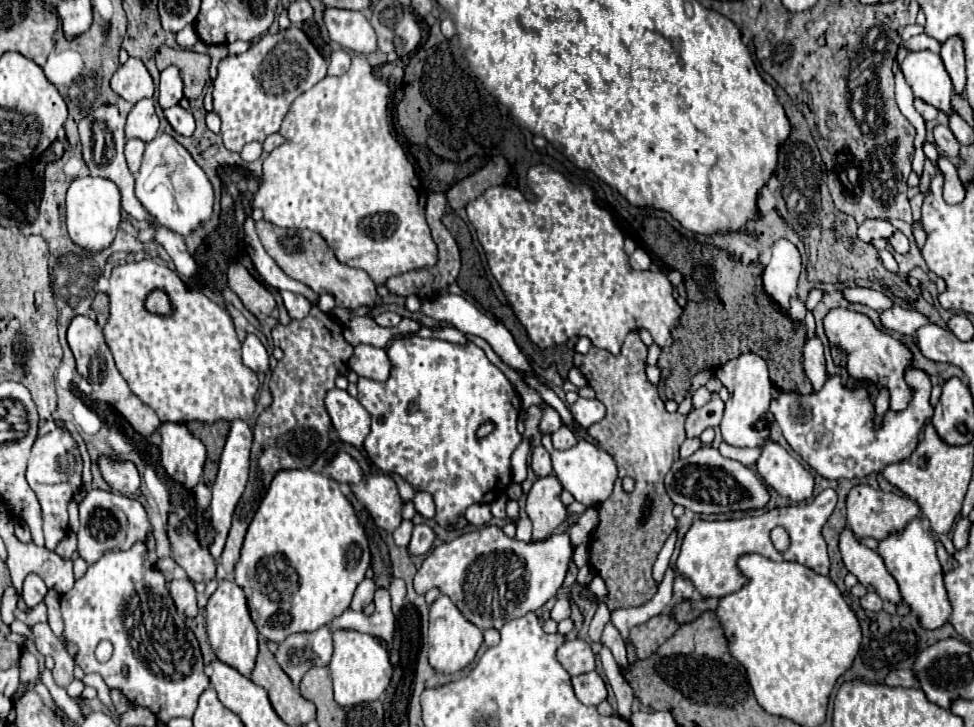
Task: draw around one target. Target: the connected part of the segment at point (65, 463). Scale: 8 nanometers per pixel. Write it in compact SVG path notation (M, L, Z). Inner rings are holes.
M58 427L58 429L36 439L36 443L32 447L30 461L28 461L26 479L28 479L28 485L32 487L32 491L36 493L38 501L42 505L44 537L46 537L44 547L48 551L54 551L58 547L58 543L68 533L68 511L66 511L66 507L68 507L70 499L74 497L74 493L80 489L80 481L82 481L82 457L80 457L76 441L72 439L72 435L66 429Z

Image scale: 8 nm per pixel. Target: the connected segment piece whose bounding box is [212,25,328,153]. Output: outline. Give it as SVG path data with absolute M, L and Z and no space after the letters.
M288 27L274 35L266 33L242 55L224 57L214 79L212 105L222 119L226 149L240 153L250 141L264 141L276 133L292 101L326 77L326 61L300 27Z

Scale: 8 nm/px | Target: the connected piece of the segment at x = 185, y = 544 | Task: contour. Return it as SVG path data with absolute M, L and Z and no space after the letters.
M170 515L170 547L172 547L172 559L186 571L190 581L202 581L208 583L216 577L216 559L208 553L208 549L200 547L198 539L188 531L188 527L176 517Z

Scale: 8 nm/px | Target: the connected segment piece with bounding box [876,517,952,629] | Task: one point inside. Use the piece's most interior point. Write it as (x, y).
(910, 555)

